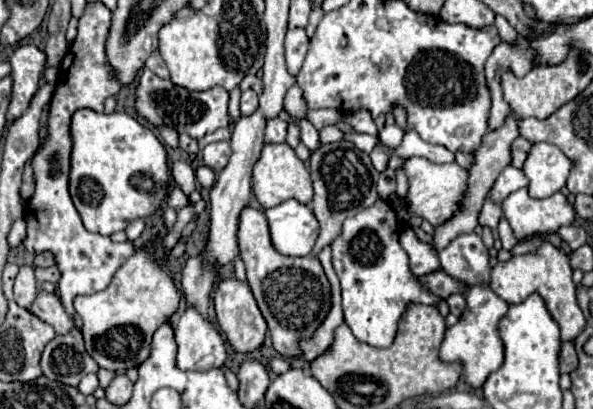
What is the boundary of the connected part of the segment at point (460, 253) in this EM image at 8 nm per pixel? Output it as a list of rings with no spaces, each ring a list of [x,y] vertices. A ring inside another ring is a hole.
[[[475,232],[455,238],[439,252],[439,262],[447,274],[461,278],[461,282],[469,282],[469,288],[481,286],[481,282],[485,282],[485,286],[489,284],[489,252]]]

